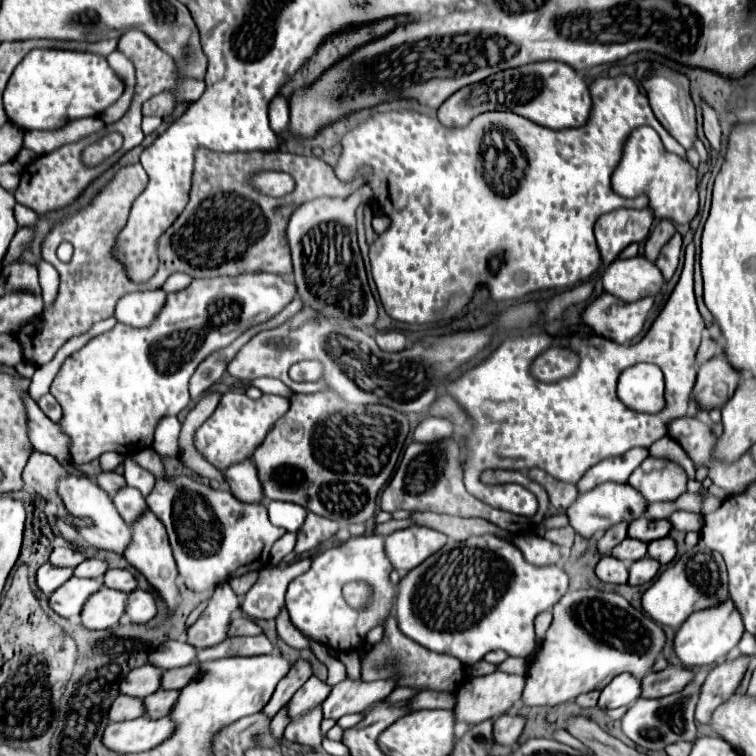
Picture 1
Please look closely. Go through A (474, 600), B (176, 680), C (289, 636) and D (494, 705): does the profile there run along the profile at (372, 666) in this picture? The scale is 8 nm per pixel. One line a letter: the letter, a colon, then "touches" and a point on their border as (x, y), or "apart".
A: touches (423, 645)
B: apart
C: apart
D: touches (462, 683)

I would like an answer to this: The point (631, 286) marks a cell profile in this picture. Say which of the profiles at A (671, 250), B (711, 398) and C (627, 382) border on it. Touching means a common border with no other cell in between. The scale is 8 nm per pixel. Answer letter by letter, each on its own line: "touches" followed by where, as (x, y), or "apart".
A: touches (661, 273)
B: apart
C: apart

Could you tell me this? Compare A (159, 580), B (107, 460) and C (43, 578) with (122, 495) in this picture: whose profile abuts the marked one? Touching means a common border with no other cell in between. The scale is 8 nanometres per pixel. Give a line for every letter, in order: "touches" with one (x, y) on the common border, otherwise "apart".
A: touches (139, 515)
B: apart
C: apart

